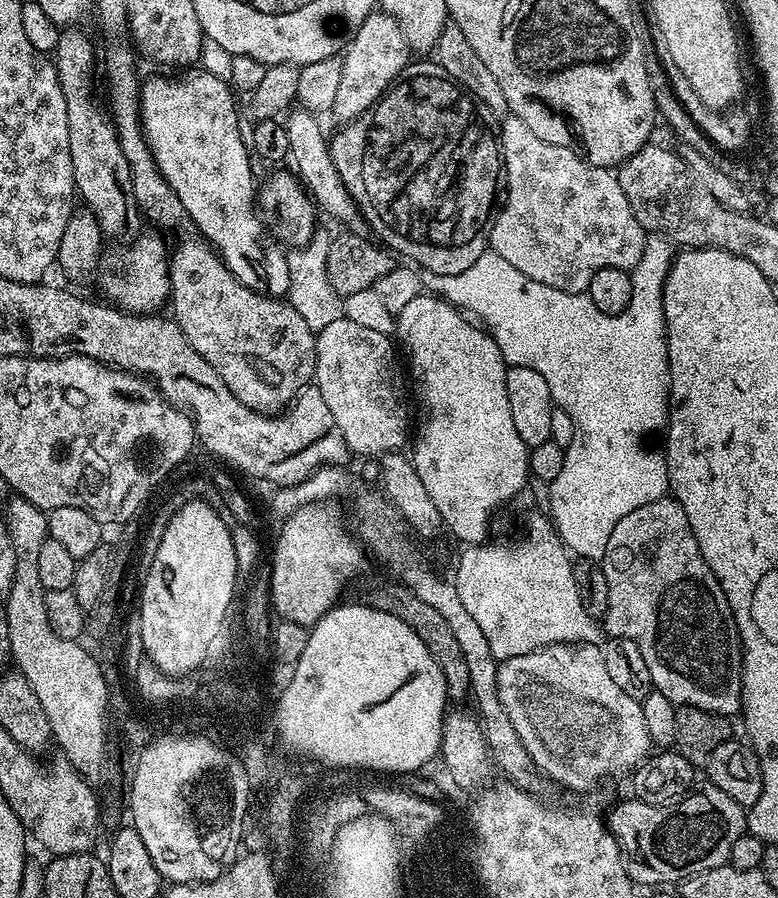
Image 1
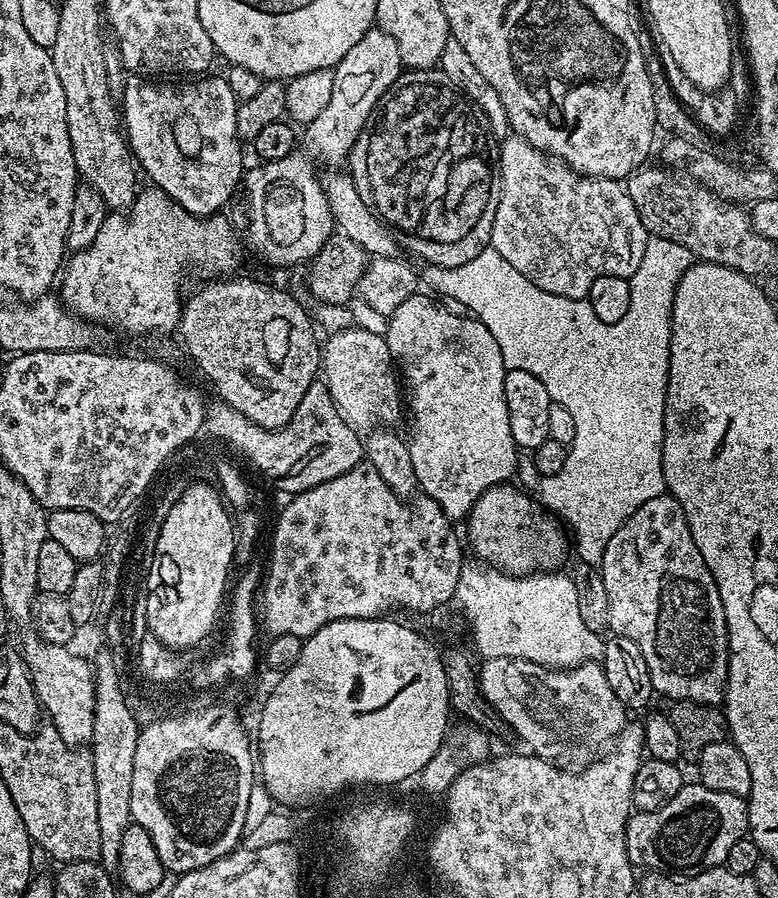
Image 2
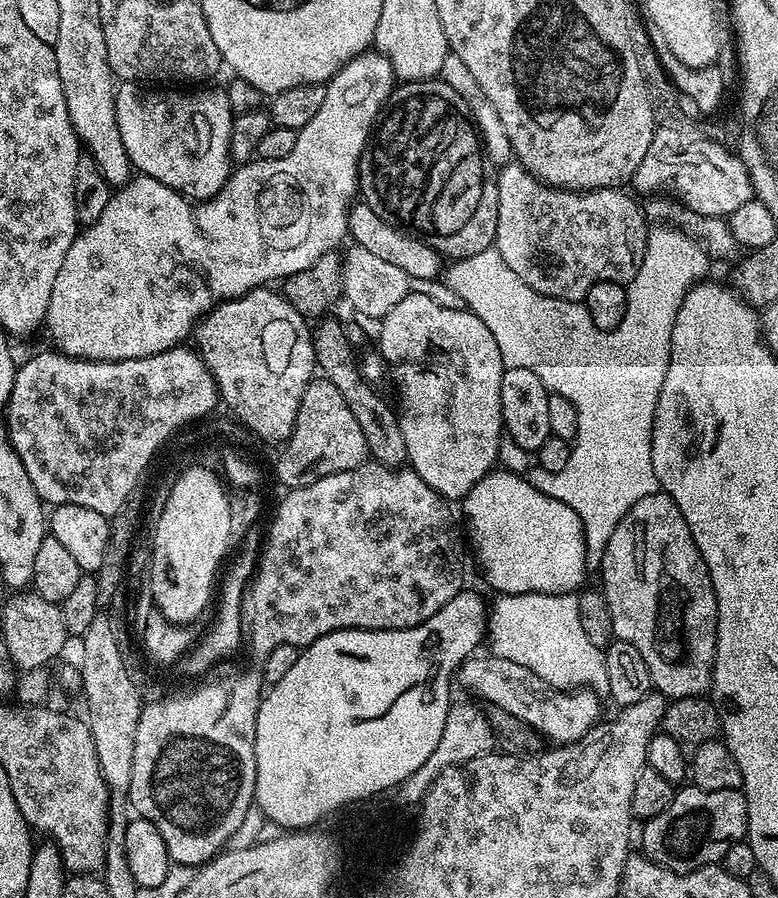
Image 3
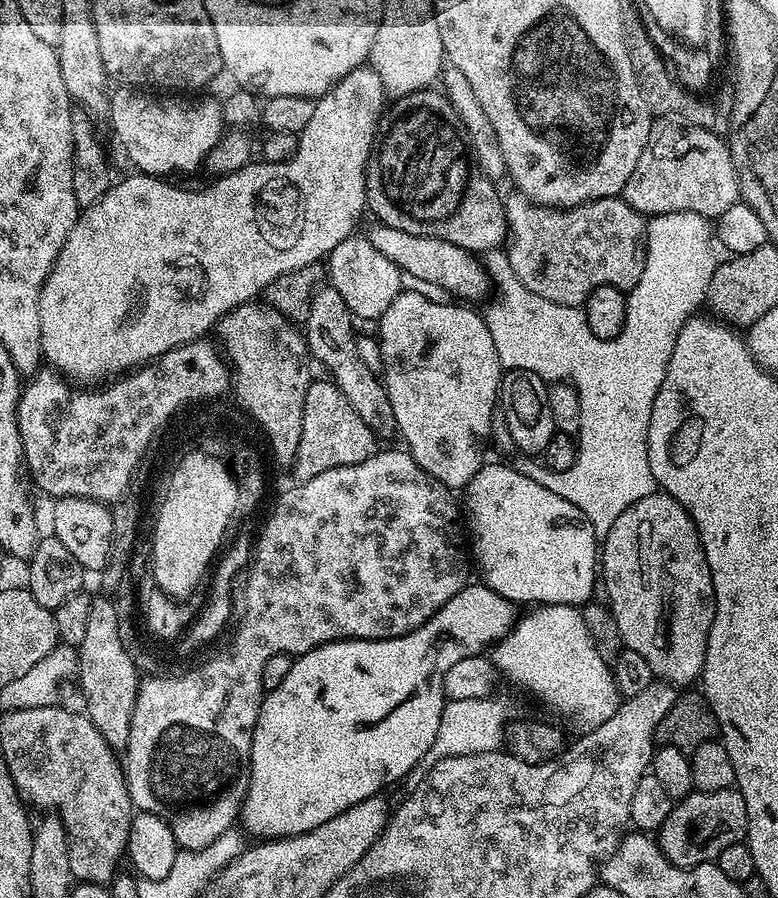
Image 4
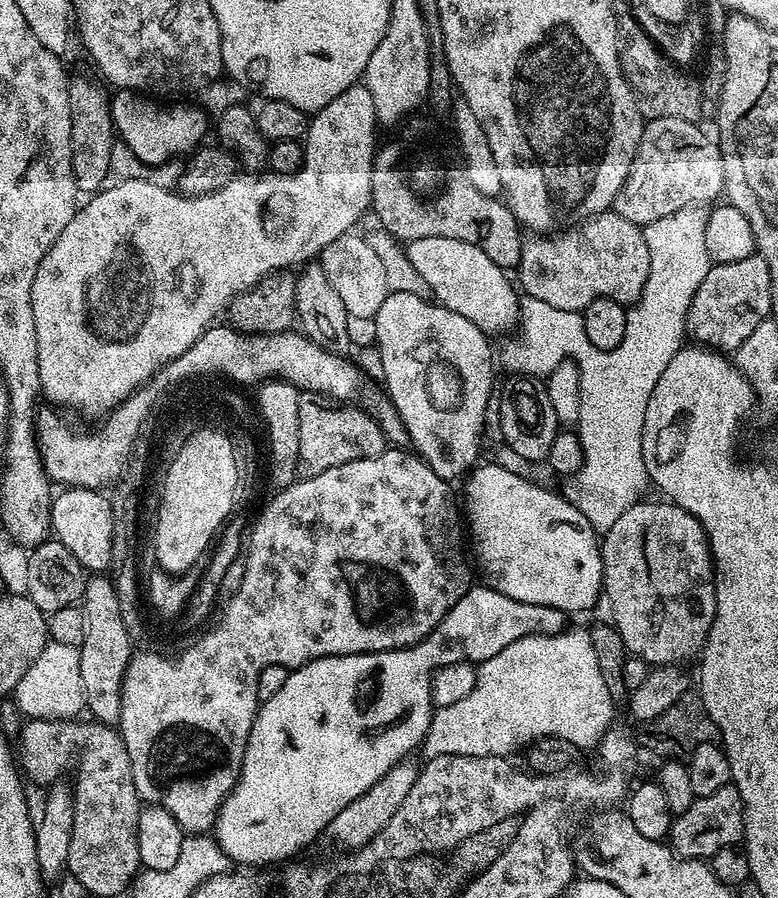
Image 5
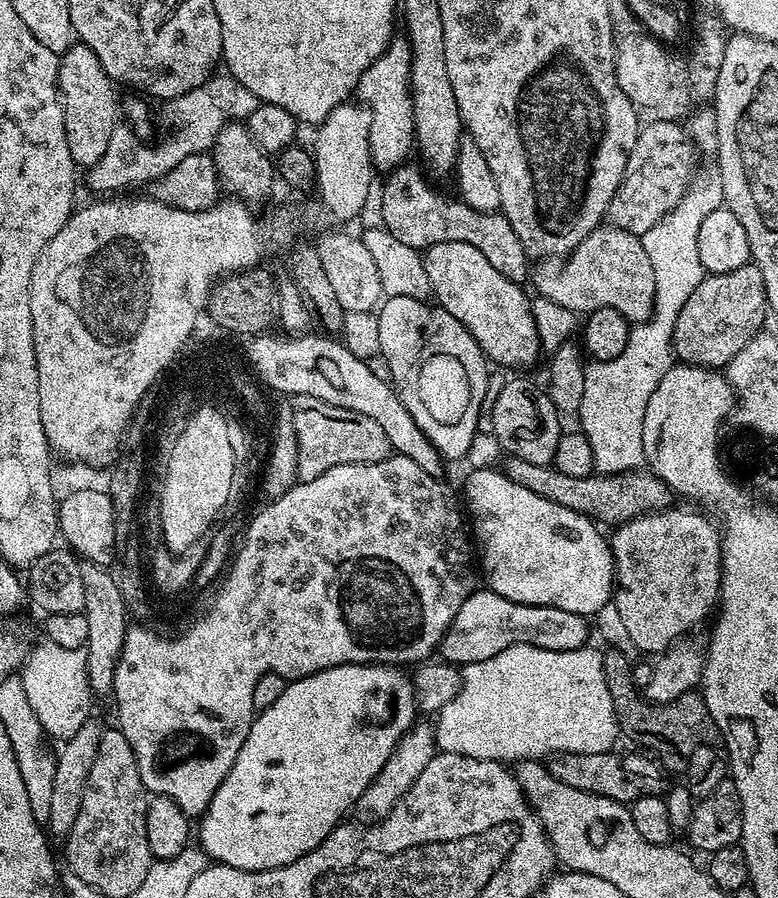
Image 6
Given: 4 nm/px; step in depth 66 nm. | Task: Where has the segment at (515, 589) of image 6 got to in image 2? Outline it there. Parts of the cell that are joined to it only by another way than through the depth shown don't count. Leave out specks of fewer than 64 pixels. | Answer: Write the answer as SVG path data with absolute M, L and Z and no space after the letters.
M512 482L486 490L474 502L466 517L467 524L468 540L476 551L473 553L491 568L510 576L531 576L534 572L559 569L564 555L570 552L570 540L561 521Z

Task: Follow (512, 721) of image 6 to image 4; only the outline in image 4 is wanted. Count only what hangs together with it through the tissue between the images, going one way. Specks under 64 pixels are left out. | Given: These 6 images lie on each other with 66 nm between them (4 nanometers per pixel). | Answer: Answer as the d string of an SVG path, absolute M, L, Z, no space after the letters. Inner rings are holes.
M541 604L533 607L524 617L517 619L512 629L491 649L490 659L501 673L504 672L516 684L528 692L541 696L550 707L564 716L573 716L584 726L595 726L606 722L614 710L618 710L622 699L612 677L609 661L603 660L586 630L583 611L571 604ZM474 698L473 700L448 700L442 710L442 722L438 726L438 734L434 734L434 742L430 742L430 750L418 758L418 762L408 771L406 784L409 789L417 788L442 762L442 758L458 758L466 754L482 754L495 752L501 747L504 738L506 715L504 708L496 698Z

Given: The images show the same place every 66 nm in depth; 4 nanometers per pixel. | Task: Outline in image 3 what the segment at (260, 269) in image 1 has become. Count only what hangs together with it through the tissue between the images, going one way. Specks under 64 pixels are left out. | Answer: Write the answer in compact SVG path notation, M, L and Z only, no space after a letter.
M124 82L116 89L118 131L122 133L122 146L126 146L126 154L133 169L170 186L193 202L214 198L214 194L222 190L234 171L234 161L230 154L230 130L234 113L228 101L228 93L208 87L212 86L196 86L191 90L157 90L140 82Z

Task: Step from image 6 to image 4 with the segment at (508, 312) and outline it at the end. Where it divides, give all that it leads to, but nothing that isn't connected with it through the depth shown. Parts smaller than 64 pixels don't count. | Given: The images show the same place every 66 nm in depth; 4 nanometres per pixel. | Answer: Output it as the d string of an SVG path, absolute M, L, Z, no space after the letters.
M379 222L366 232L366 237L383 257L388 258L394 266L406 275L416 275L426 282L434 283L449 292L452 298L460 302L483 301L486 273L484 265L473 253L465 248L454 246L442 238L430 238L426 234L406 234L406 230L394 230L394 226L386 226Z

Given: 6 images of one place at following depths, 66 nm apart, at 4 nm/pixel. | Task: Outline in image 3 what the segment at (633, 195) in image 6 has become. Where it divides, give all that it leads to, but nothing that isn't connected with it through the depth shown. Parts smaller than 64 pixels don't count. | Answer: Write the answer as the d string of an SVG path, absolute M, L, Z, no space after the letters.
M686 124L678 126L659 125L641 165L631 178L631 185L650 196L662 190L674 190L673 195L685 207L703 216L727 218L738 207L754 198L749 172L739 155Z

